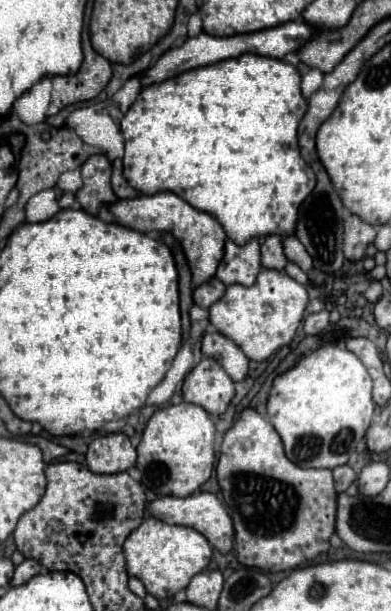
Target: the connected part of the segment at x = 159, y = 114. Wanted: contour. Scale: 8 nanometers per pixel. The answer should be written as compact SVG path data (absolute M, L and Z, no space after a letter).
M245 53L201 69L185 71L169 81L149 85L121 119L123 174L143 195L171 191L195 209L213 215L227 237L245 245L253 237L295 235L299 205L315 189L315 173L299 153L297 127L307 113L299 71L279 59Z

